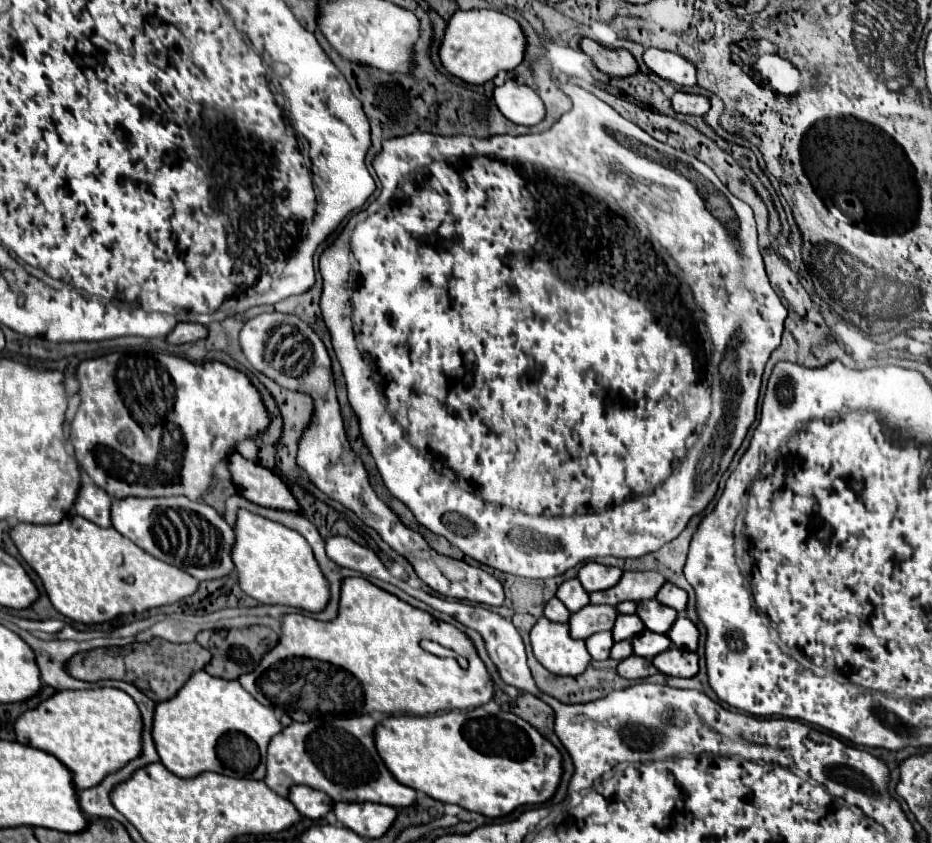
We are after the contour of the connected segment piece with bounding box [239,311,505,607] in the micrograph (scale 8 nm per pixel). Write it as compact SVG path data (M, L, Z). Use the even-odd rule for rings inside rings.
M261 313L253 319L249 319L241 333L239 333L239 345L245 353L247 361L263 375L273 379L277 385L305 393L313 399L313 415L309 425L303 429L303 435L299 437L299 451L297 451L297 465L307 473L309 481L321 489L327 497L341 503L345 509L353 511L367 527L375 529L379 537L395 549L399 555L403 555L419 575L423 583L427 583L433 591L451 597L451 599L463 599L473 603L483 603L491 607L501 607L505 601L505 591L501 583L485 573L479 567L471 567L465 561L457 561L445 555L439 555L433 551L427 541L413 529L401 523L399 515L383 503L377 493L373 491L369 483L369 475L365 471L363 461L359 455L351 449L351 443L347 439L347 431L343 425L339 401L335 395L335 383L333 383L333 371L331 371L331 359L327 355L327 349L319 335L301 319L295 315L285 313Z

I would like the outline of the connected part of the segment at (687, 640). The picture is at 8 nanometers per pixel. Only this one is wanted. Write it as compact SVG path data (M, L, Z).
M679 613L677 621L669 629L667 637L671 639L671 643L675 647L687 649L687 651L695 651L697 649L697 643L699 643L699 631L697 631L697 627L683 613Z

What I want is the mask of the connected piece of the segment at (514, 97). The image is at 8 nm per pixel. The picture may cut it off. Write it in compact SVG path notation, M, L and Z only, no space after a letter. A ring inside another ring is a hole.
M507 79L501 87L495 87L493 99L499 111L517 125L537 125L545 119L545 105L535 89Z

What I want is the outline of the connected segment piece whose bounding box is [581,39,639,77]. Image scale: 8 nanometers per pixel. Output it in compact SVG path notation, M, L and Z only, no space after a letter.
M583 39L581 49L593 59L593 63L603 73L611 77L629 77L639 73L639 65L627 49L607 49L591 39Z

